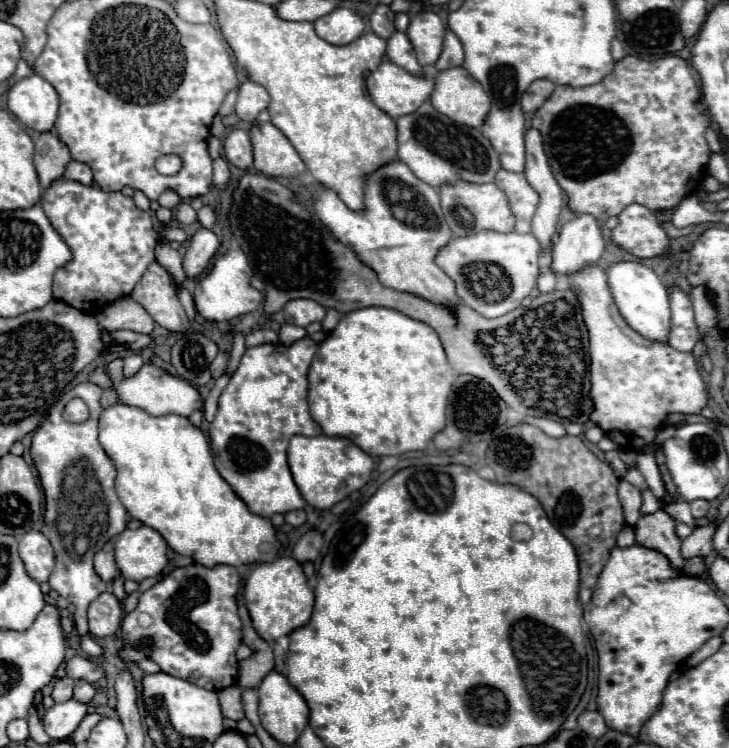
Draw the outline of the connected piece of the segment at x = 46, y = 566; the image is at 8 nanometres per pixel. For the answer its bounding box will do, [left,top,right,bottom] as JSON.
[20,530,54,582]

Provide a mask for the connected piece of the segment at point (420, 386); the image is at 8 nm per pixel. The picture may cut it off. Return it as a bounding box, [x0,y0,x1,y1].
[308,308,456,458]

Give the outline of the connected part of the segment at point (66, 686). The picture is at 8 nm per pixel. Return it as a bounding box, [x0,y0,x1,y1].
[52,678,74,702]

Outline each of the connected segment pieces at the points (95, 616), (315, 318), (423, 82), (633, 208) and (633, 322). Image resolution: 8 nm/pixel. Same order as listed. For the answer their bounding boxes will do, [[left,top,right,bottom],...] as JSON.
[[88,592,122,636],[284,300,326,326],[366,62,434,118],[612,204,668,258],[606,262,670,342]]

